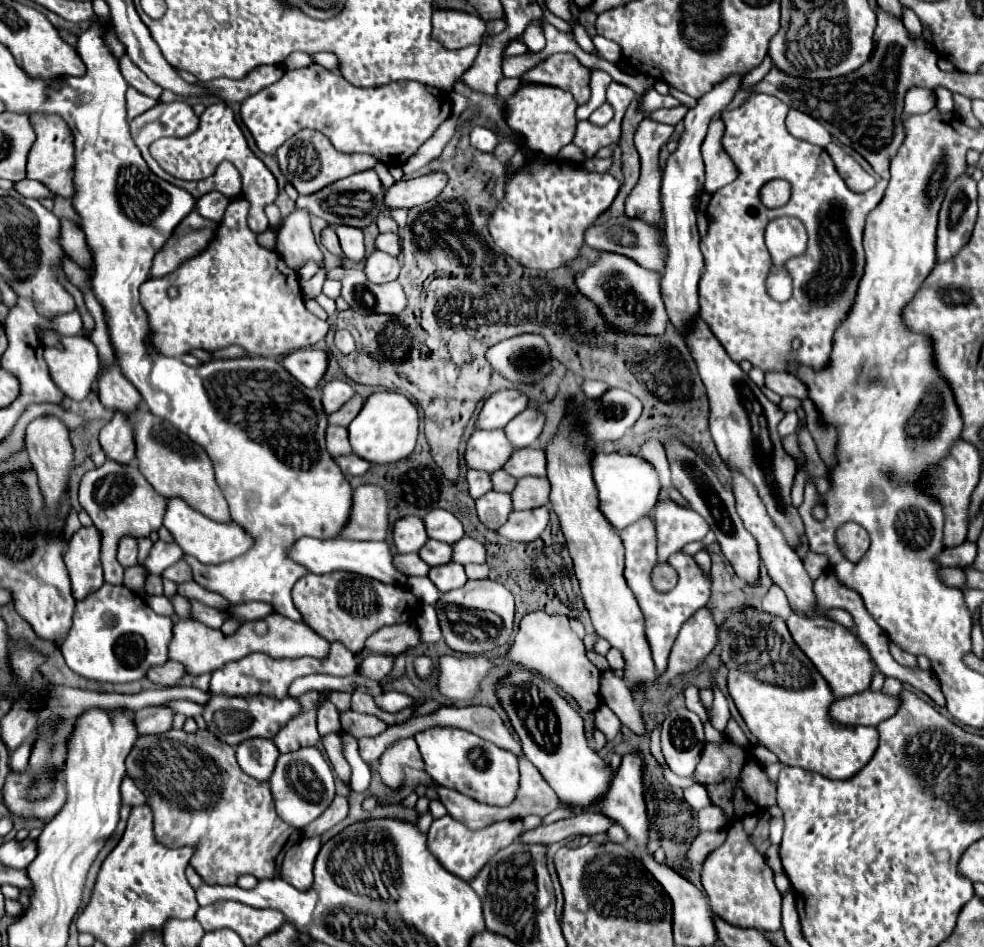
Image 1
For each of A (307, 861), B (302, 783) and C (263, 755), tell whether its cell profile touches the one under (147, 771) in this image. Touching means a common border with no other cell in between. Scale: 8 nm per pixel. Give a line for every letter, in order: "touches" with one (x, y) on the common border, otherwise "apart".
A: touches (285, 854)
B: touches (278, 813)
C: touches (244, 771)

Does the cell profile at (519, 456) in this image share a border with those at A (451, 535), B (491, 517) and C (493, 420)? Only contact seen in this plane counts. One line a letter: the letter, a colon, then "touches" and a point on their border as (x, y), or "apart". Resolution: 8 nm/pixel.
A: apart
B: apart
C: apart

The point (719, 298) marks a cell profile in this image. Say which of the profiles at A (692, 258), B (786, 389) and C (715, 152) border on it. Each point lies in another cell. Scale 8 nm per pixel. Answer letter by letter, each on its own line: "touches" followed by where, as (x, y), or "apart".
A: touches (699, 277)
B: touches (777, 371)
C: touches (728, 156)

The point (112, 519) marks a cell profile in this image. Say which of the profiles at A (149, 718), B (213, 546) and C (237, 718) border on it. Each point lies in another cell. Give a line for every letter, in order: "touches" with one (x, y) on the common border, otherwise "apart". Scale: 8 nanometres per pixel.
A: apart
B: touches (165, 511)
C: apart

